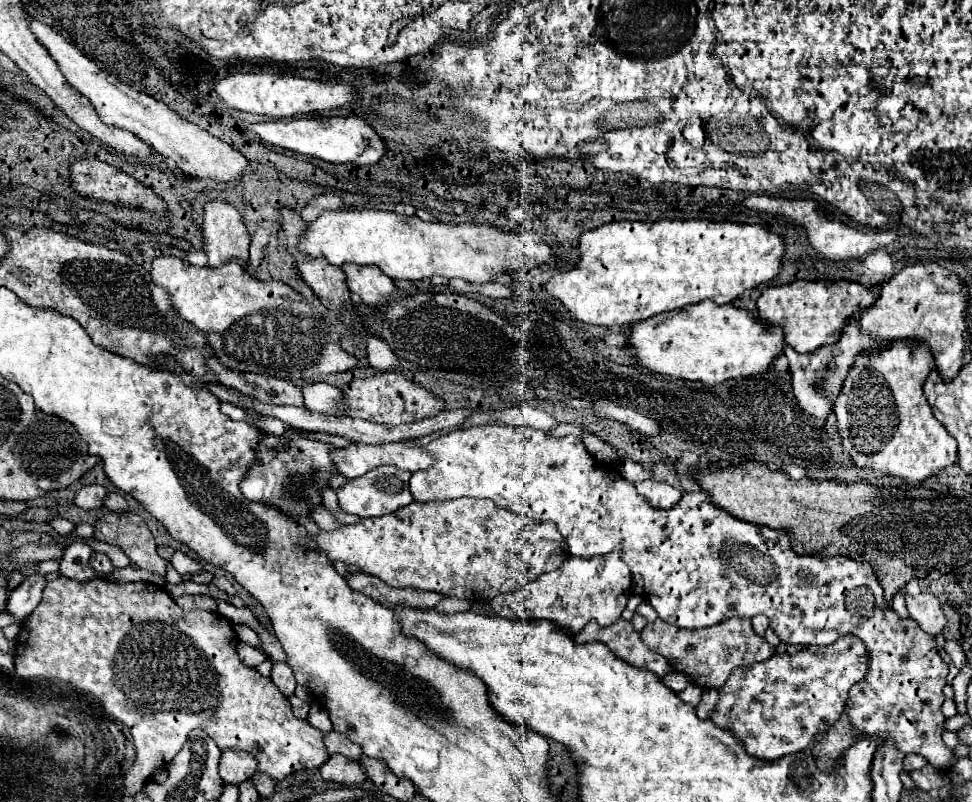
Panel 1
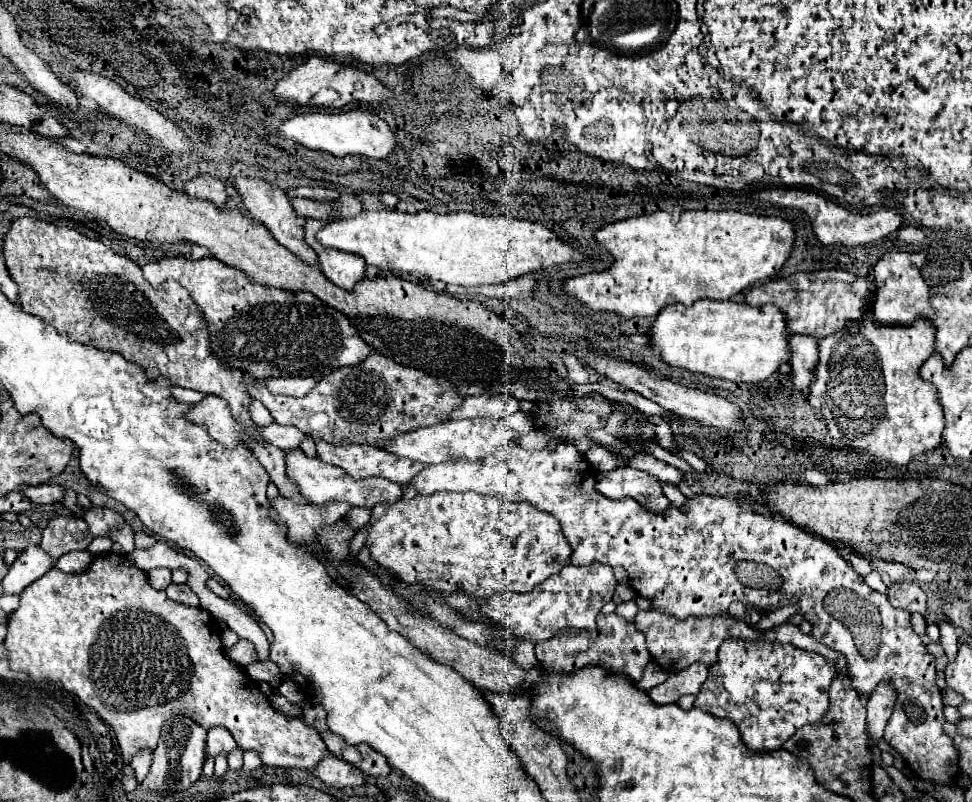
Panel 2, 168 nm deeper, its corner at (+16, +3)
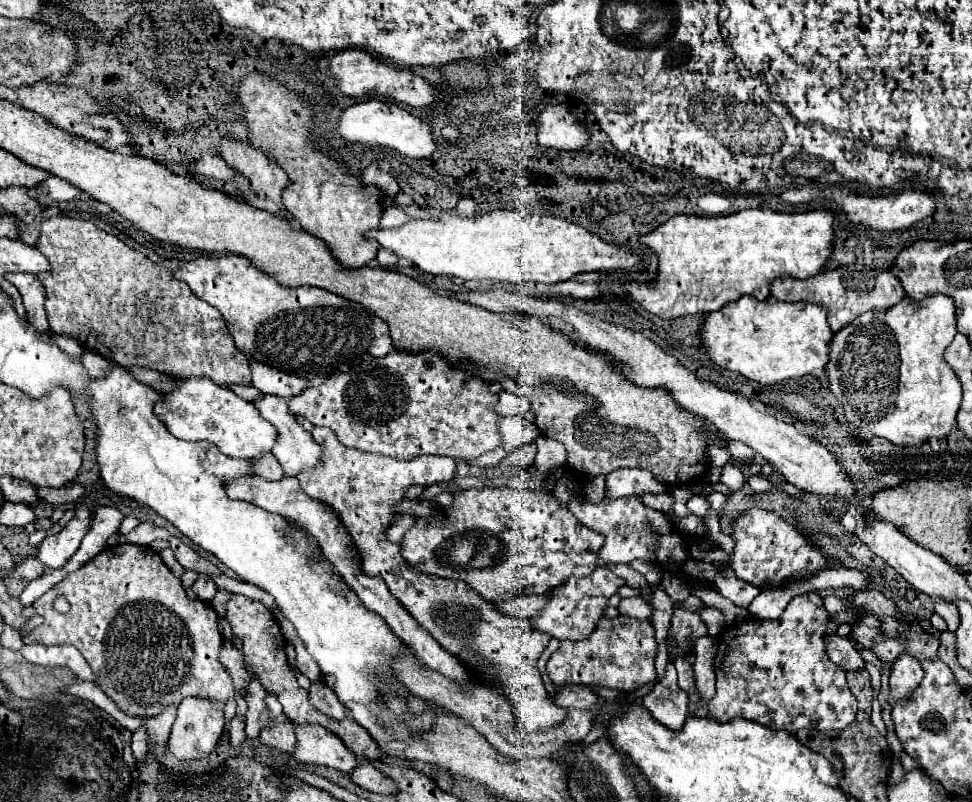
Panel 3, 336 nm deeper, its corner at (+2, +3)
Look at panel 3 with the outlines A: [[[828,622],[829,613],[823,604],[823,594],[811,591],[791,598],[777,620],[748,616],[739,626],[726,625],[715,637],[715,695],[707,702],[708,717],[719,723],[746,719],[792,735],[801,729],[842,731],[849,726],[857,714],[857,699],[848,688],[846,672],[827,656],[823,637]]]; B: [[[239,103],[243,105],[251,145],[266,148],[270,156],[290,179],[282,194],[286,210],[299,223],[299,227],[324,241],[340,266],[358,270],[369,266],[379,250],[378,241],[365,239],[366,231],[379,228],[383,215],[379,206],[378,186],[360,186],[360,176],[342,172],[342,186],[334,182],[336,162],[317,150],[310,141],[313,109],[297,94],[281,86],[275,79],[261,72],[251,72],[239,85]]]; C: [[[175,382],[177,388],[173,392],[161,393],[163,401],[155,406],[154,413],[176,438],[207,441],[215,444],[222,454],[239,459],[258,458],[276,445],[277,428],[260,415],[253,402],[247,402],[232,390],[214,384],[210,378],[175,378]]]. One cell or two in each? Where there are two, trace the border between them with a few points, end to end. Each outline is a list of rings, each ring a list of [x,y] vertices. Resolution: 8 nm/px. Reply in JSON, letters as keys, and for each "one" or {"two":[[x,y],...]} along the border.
{"A":"one","B":"one","C":"one"}

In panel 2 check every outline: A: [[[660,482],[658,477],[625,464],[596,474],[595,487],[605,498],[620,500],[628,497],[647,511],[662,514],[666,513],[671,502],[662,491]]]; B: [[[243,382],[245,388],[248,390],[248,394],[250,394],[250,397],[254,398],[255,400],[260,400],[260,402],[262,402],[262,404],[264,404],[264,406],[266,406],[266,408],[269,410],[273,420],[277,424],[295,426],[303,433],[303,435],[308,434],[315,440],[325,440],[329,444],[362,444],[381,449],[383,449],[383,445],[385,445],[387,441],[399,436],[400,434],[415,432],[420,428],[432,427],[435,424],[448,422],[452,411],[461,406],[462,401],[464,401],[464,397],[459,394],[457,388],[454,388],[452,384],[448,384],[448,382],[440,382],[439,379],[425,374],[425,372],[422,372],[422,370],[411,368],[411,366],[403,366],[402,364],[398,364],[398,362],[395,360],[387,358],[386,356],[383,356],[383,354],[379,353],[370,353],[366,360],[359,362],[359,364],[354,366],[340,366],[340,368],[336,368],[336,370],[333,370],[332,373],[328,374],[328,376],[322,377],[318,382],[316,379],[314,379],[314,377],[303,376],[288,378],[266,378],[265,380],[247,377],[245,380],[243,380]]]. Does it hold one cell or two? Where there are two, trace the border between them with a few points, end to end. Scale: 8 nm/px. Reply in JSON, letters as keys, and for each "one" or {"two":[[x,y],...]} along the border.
{"A":"one","B":{"two":[[255,379],[257,384],[266,387],[272,393],[295,397],[304,395],[317,382]]}}

